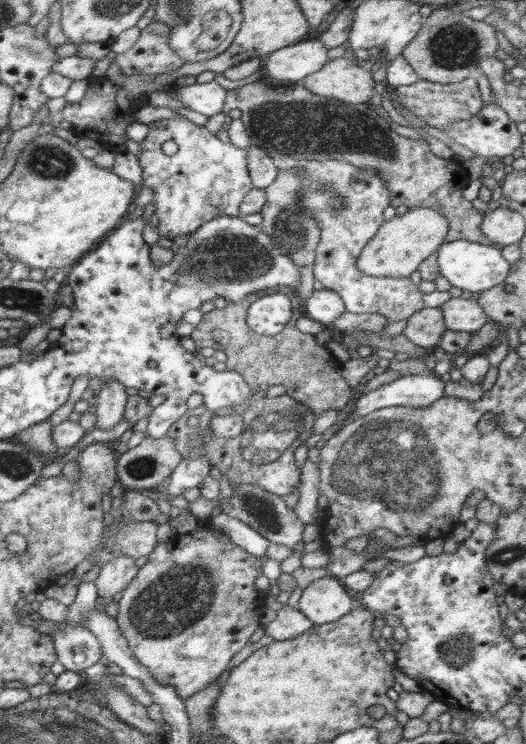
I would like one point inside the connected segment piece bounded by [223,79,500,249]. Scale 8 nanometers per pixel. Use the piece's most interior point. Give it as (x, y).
(288, 120)

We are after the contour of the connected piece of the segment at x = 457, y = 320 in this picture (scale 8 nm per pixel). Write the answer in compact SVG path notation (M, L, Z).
M475 297L452 298L440 306L444 311L444 323L450 330L471 332L478 330L490 319Z

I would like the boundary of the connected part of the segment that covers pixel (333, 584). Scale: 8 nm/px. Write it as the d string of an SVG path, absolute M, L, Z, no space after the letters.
M328 576L306 586L296 607L314 625L335 622L349 614L355 607L354 594L340 579Z

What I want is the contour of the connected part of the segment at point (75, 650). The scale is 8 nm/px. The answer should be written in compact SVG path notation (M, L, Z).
M65 626L51 634L57 662L66 671L83 672L99 662L103 653L100 642L83 626Z

